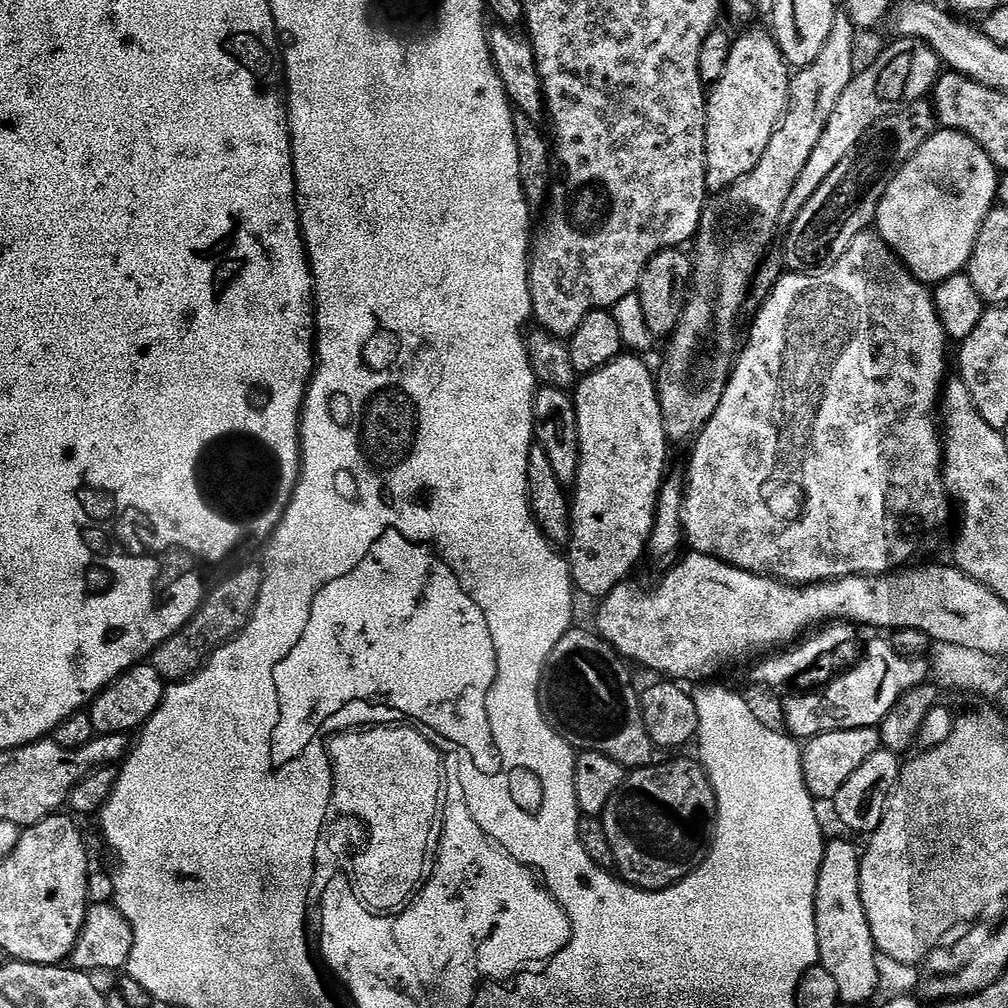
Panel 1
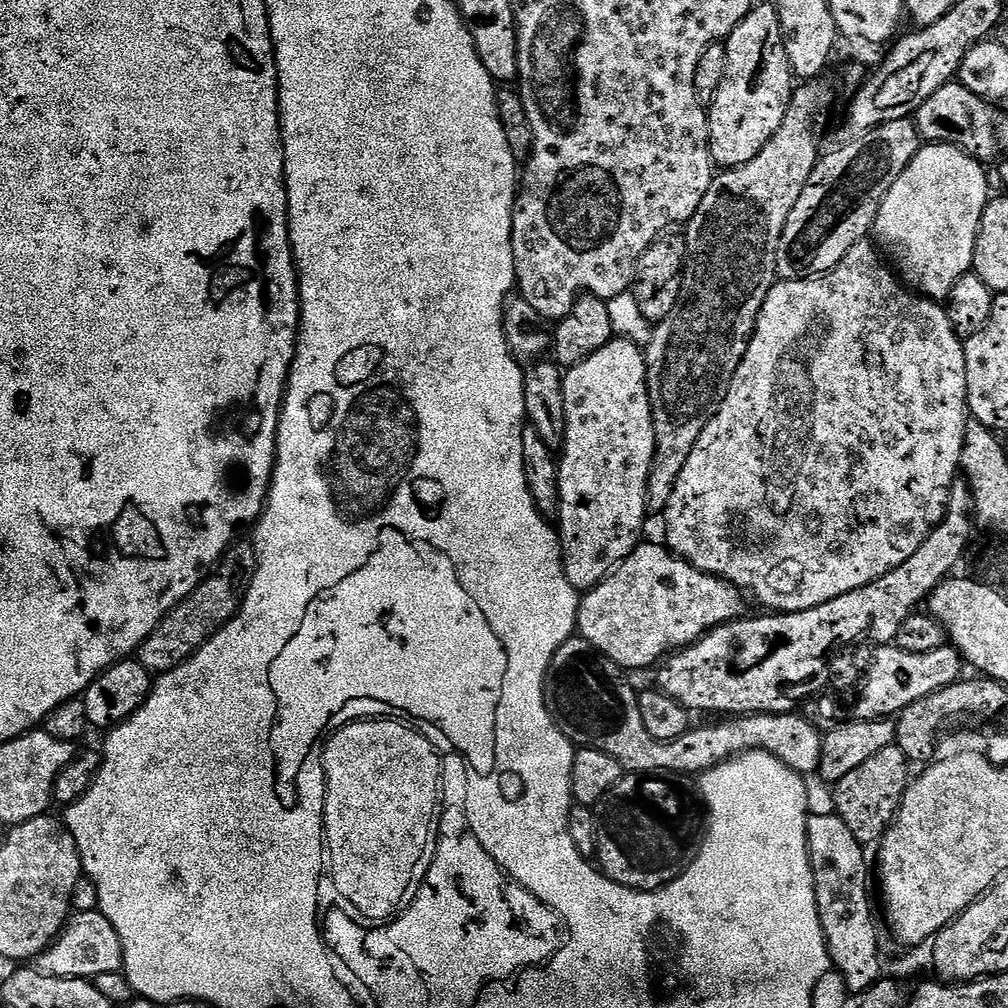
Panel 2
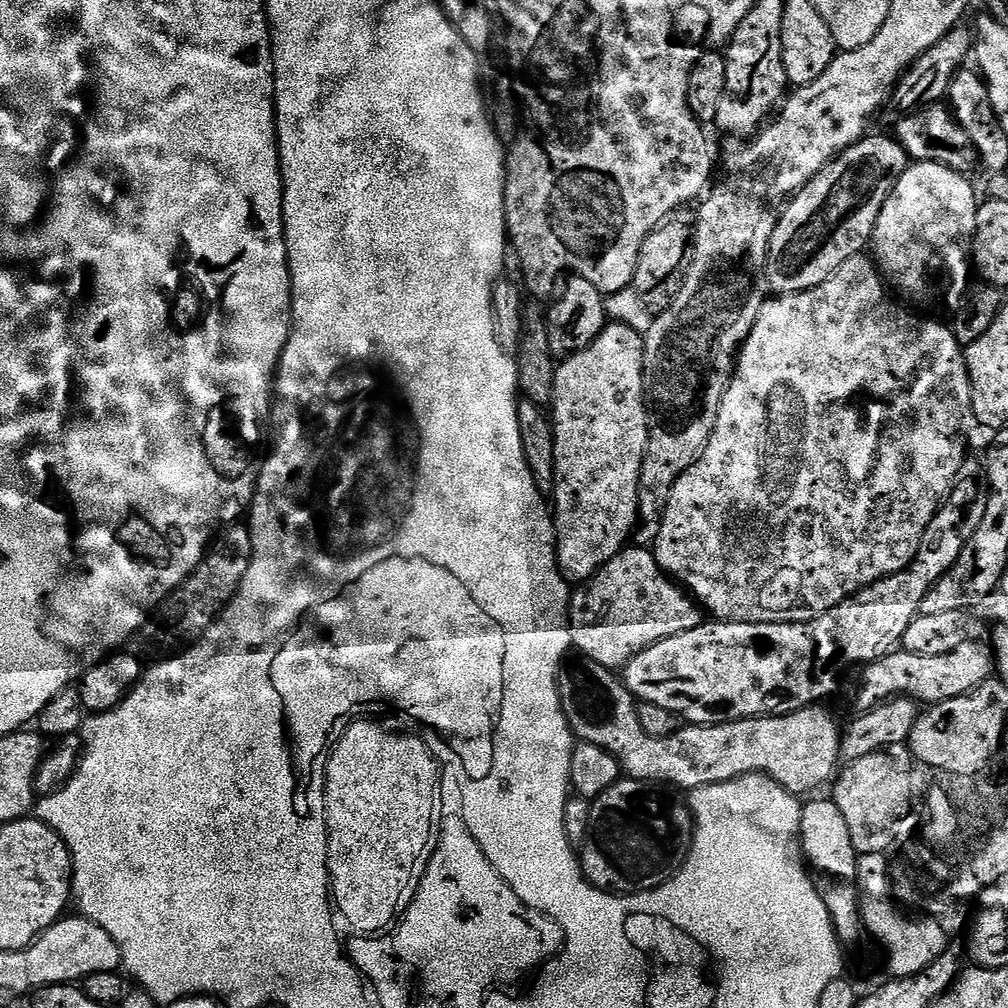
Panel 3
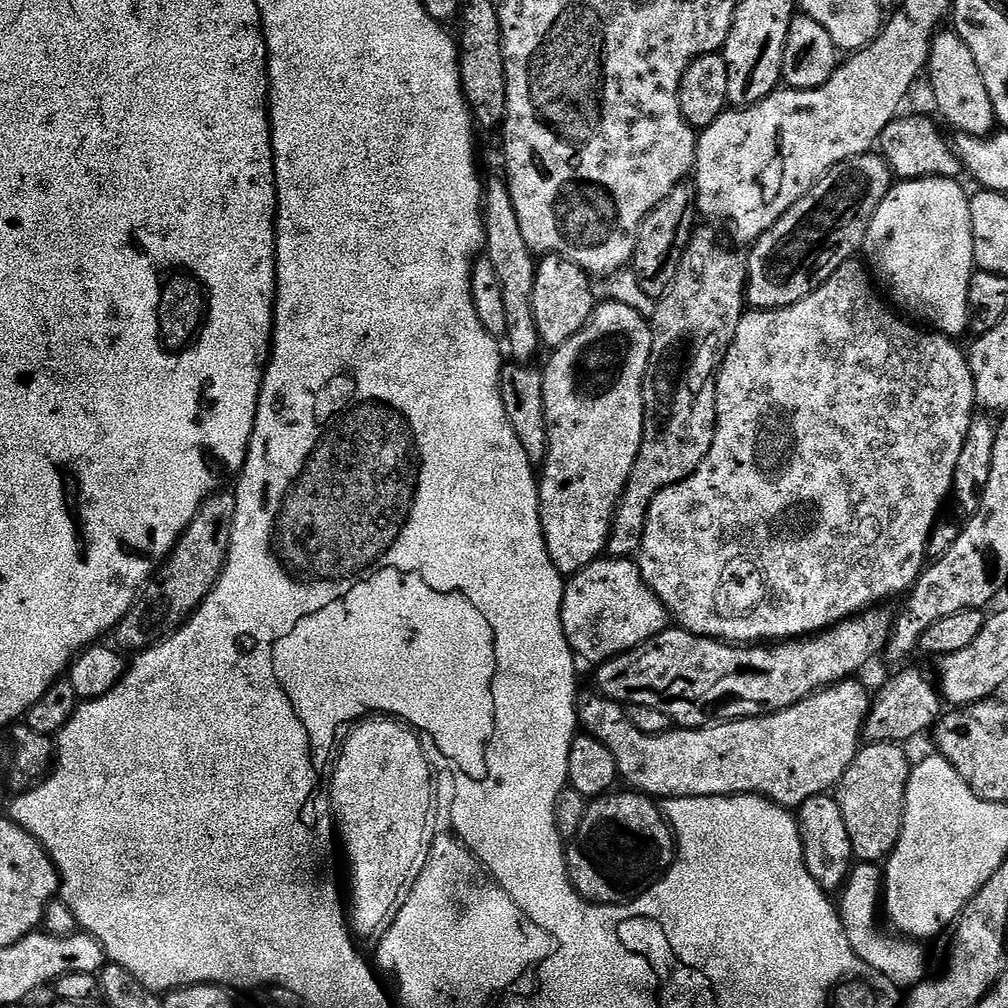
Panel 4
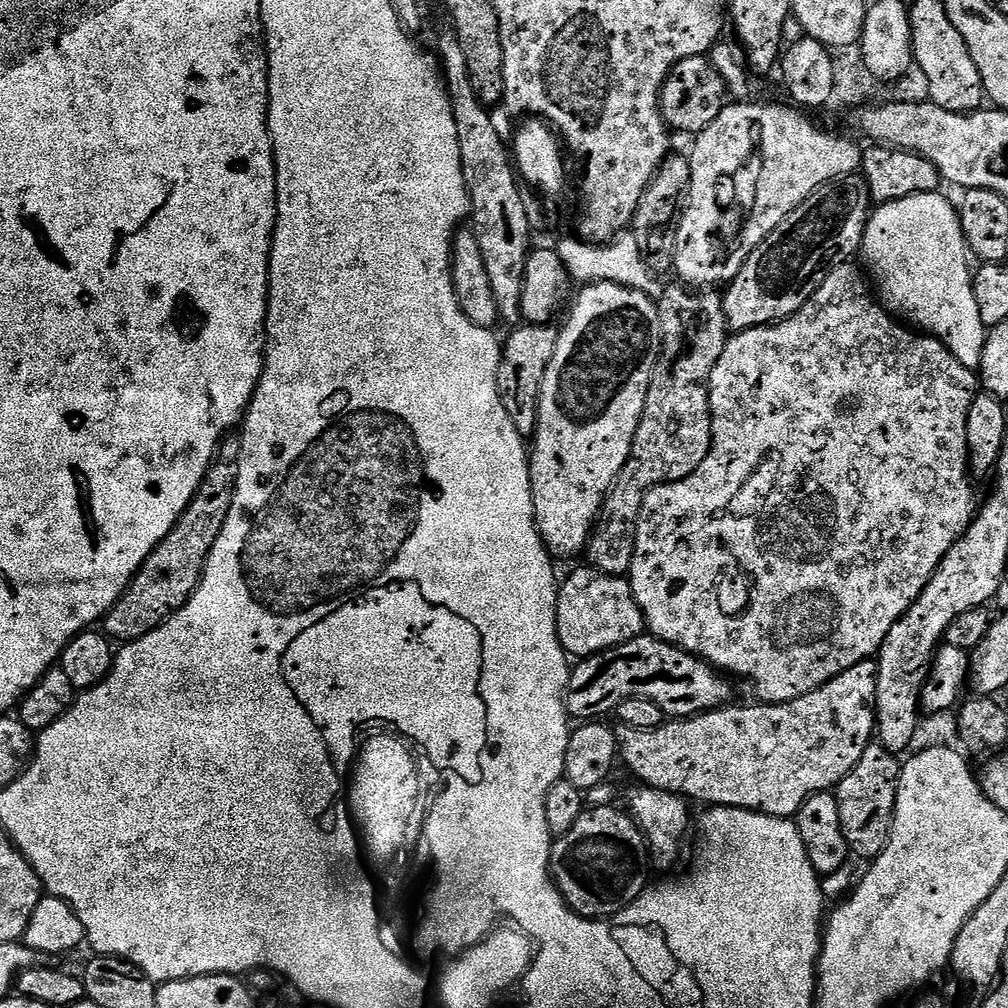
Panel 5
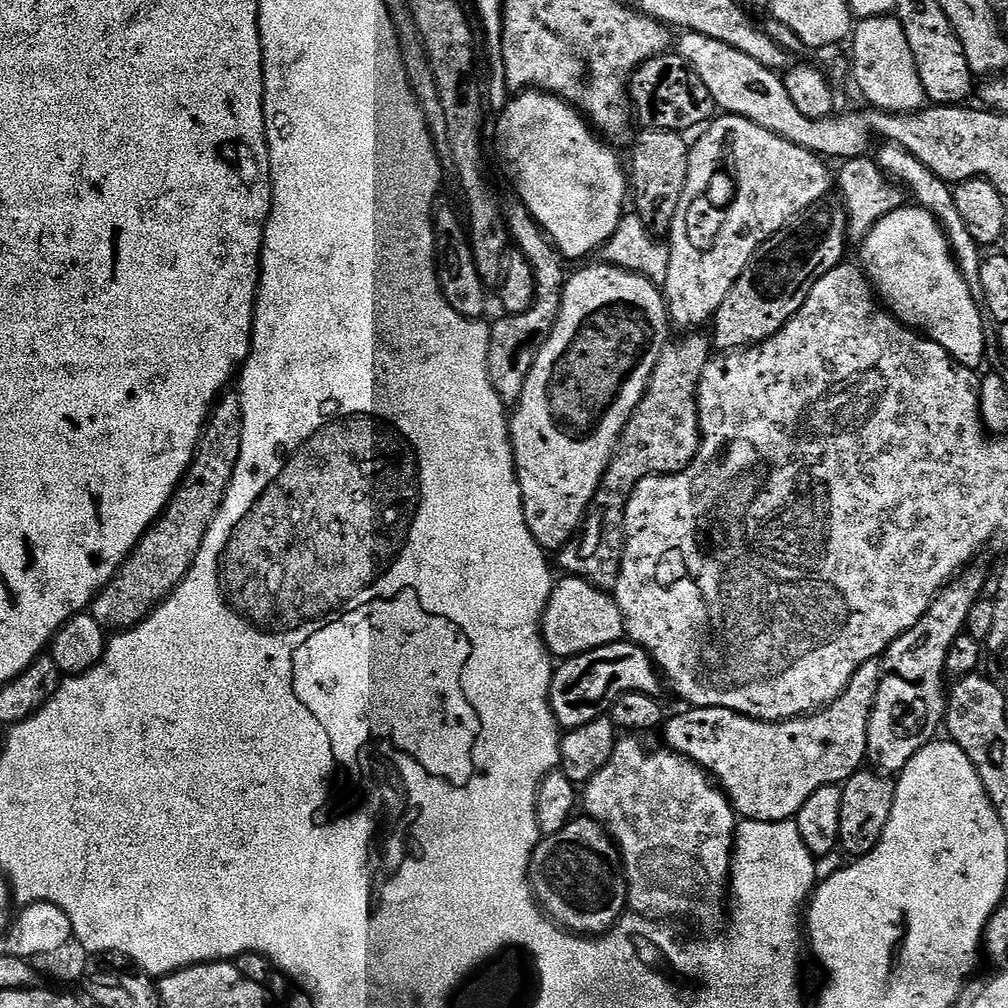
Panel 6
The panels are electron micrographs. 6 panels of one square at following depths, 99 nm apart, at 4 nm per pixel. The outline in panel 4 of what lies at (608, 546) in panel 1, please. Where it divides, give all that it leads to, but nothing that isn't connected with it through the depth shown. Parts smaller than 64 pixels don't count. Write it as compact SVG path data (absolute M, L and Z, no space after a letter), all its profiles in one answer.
M600 302L597 303L596 309L592 312L592 317L590 322L585 328L579 332L574 338L570 338L570 342L566 342L561 348L555 349L551 353L552 356L548 360L548 365L543 365L542 371L544 374L544 405L546 406L546 426L548 427L548 453L544 459L542 465L542 471L538 476L538 483L540 485L540 517L544 526L544 537L547 540L548 553L550 558L554 562L554 566L560 571L561 576L565 578L571 578L580 572L586 566L590 566L596 560L601 559L605 555L606 549L608 547L608 540L612 536L612 526L616 519L616 513L624 499L624 491L628 488L628 479L630 474L634 470L634 462L638 458L638 450L642 446L644 441L644 379L646 378L646 370L648 369L648 363L650 362L650 354L652 353L652 325L646 319L645 316L640 314L638 310L632 310L630 306L622 306L618 302Z

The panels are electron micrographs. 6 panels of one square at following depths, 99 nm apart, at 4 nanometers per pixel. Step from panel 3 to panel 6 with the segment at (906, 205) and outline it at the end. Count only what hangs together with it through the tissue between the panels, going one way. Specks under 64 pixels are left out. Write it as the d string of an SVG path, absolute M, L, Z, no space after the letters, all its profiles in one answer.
M919 206L894 210L868 231L859 248L858 264L863 275L870 278L879 303L899 323L932 340L965 370L976 370L985 363L985 317L981 305L962 278L944 229L931 214Z

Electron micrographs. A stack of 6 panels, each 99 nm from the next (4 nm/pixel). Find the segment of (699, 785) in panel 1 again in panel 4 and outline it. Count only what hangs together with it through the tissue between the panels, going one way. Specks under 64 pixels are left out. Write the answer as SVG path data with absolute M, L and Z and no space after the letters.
M613 790L595 797L582 818L582 826L578 826L578 834L566 844L568 873L572 885L584 899L593 904L626 904L635 900L647 888L657 884L667 874L669 866L676 861L676 833L668 823L668 817L664 815L661 805L642 792L620 791Z

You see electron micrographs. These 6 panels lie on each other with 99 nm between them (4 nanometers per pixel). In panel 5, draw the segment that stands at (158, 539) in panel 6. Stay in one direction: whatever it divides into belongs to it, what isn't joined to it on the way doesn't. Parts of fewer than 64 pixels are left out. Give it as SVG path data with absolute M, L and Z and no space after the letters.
M217 459L198 486L192 501L176 525L140 567L115 606L104 615L102 631L113 642L137 640L150 634L159 624L171 618L192 596L204 575L204 563L234 502L236 493L236 460Z

